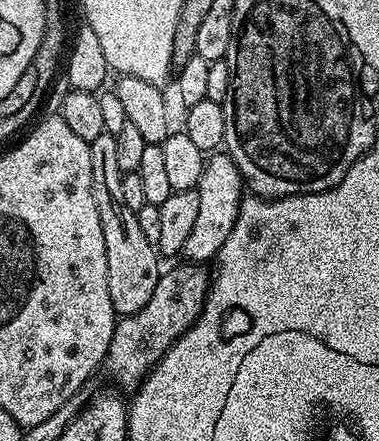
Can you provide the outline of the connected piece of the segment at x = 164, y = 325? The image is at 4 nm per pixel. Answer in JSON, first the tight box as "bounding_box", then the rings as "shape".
{"bounding_box":[107,264,211,392],"shape":[[[184,264],[174,270],[166,269],[151,292],[151,300],[139,308],[139,312],[118,317],[117,327],[111,336],[107,370],[117,386],[128,392],[136,391],[145,381],[156,362],[163,357],[179,336],[183,336],[197,323],[201,309],[205,306],[205,296],[211,285],[210,275],[205,275],[200,265]]]}

